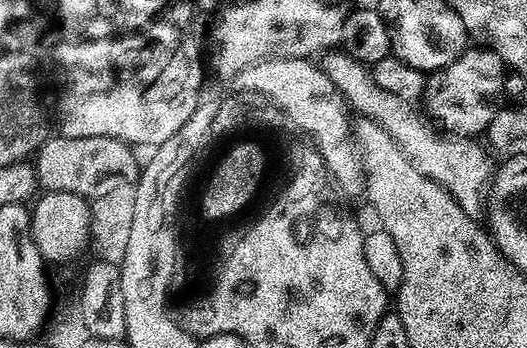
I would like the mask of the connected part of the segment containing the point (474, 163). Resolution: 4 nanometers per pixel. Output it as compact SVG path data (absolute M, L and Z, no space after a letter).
M343 50L321 53L319 67L323 74L327 74L327 78L331 78L346 105L354 113L359 112L357 114L360 117L375 121L379 126L383 126L383 130L387 130L387 134L391 134L391 138L395 138L399 150L407 154L411 166L415 166L419 174L427 174L427 178L439 182L439 186L446 188L451 198L455 198L455 202L459 202L459 206L463 206L469 216L477 218L480 217L480 212L482 215L486 211L495 163L493 164L494 157L490 149L484 143L473 138L446 134L424 111L416 112L413 109L416 107L410 101L380 89L375 83L372 71Z

